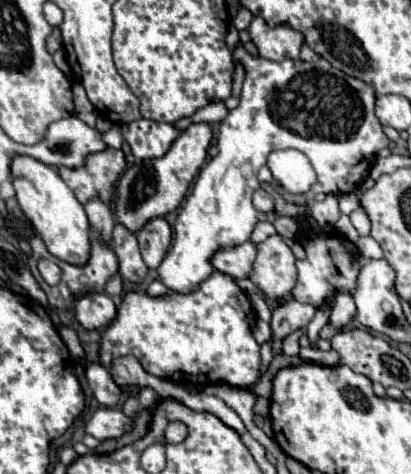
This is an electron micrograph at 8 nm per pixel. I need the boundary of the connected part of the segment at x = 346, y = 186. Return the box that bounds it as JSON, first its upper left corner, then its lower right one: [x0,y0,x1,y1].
[156,45,388,293]

